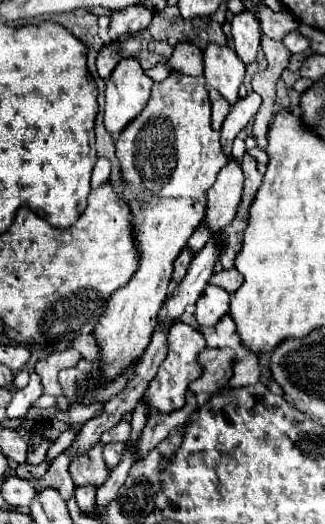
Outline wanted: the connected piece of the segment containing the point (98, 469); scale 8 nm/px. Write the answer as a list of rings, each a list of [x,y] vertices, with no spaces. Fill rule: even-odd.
[[[96,443],[86,455],[76,457],[72,461],[72,479],[76,487],[88,485],[88,483],[92,483],[94,487],[100,487],[108,479],[110,469],[104,463],[102,447],[104,447],[102,443]]]

